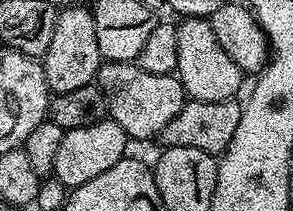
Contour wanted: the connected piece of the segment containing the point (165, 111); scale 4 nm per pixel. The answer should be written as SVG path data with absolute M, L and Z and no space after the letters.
M101 62L94 83L100 87L105 97L107 118L112 119L127 133L129 140L152 139L159 136L184 108L186 96L184 87L175 74L159 75L146 73L136 64Z

